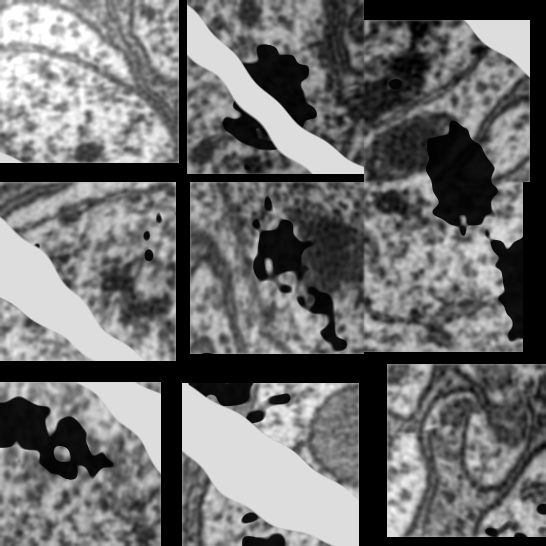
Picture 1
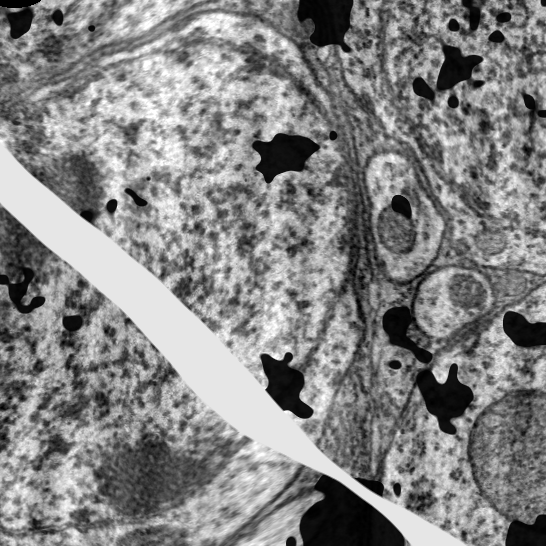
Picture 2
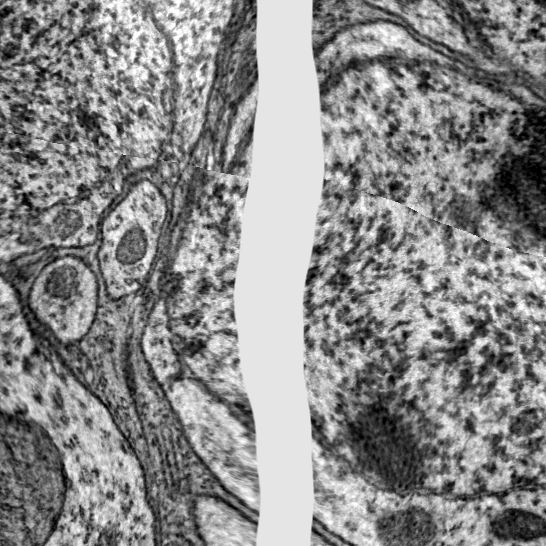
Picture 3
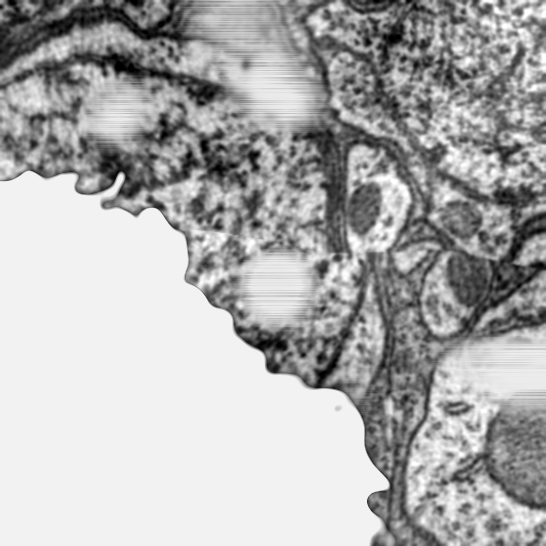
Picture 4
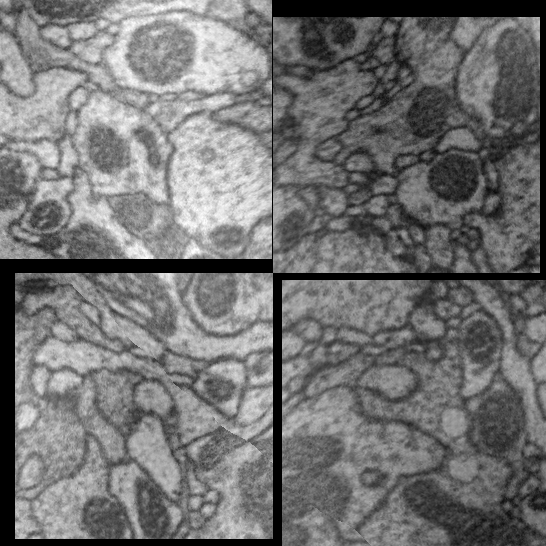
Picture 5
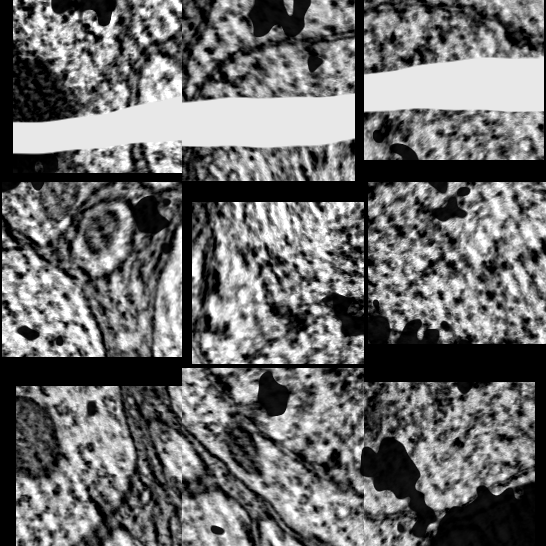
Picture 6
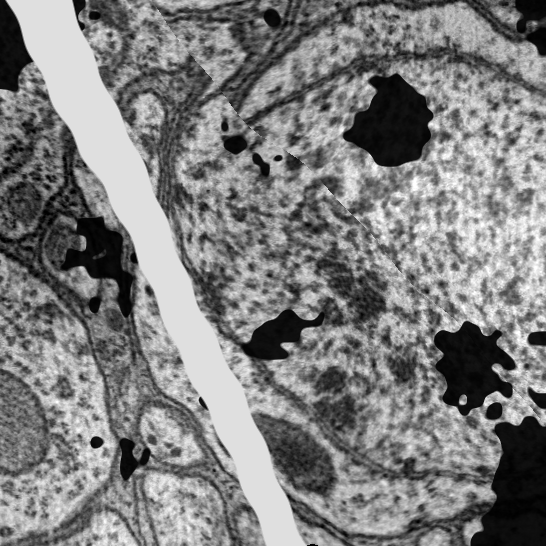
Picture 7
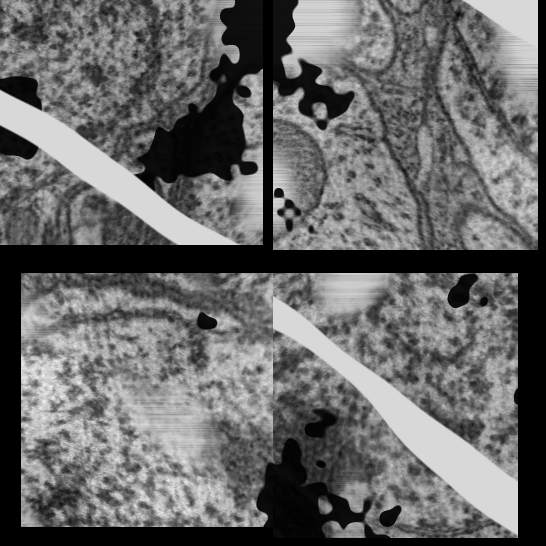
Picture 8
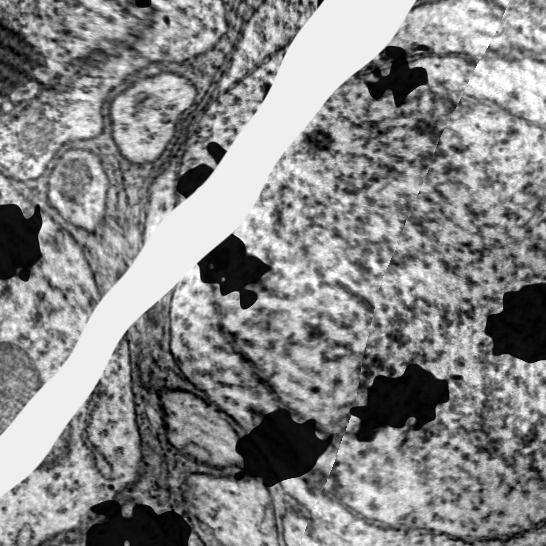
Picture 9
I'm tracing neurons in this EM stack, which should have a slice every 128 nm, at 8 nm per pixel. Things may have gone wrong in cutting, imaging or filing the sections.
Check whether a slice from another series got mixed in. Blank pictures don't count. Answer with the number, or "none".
5

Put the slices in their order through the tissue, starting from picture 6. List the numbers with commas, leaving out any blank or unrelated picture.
6, 9, 7, 1, 4, 8, 2, 3

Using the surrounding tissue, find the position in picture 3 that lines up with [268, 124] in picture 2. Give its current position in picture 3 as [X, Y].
[342, 144]

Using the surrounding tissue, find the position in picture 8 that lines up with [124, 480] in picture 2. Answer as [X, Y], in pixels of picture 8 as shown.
[341, 458]

